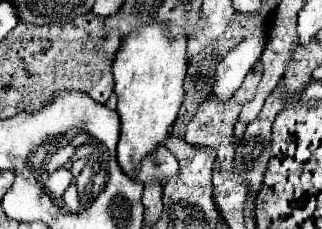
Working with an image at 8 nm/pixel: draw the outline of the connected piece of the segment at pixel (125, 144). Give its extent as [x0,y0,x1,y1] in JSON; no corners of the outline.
[112,25,186,177]

